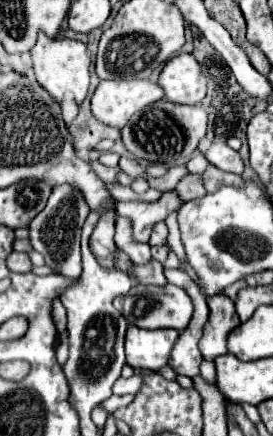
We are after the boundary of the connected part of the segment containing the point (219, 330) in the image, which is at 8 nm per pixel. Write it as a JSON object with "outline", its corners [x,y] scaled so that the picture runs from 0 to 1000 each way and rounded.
{"outline":[[[828,677],[762,681],[762,709],[769,709],[769,722],[740,759],[733,805],[747,823],[791,823],[799,814],[835,810],[835,796],[828,796],[835,764],[850,759],[850,750],[879,745],[879,732],[872,732],[857,690]]]}

